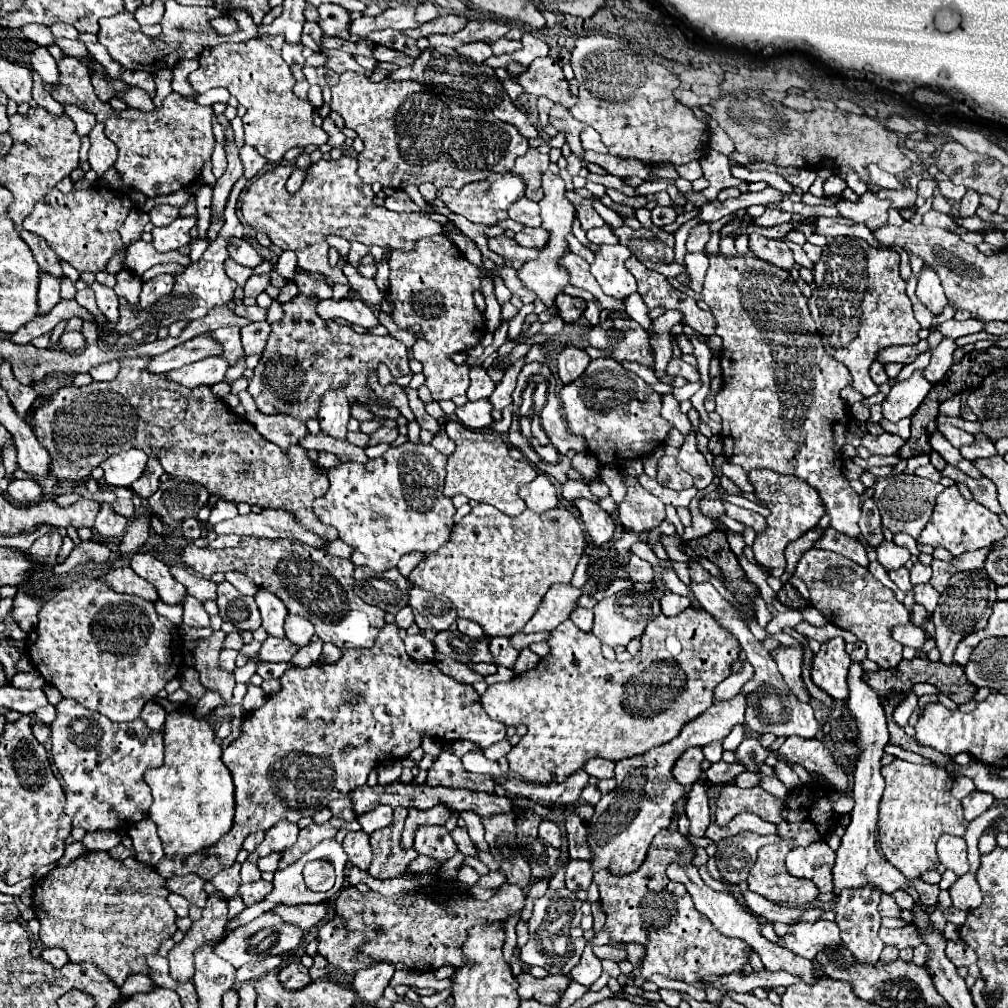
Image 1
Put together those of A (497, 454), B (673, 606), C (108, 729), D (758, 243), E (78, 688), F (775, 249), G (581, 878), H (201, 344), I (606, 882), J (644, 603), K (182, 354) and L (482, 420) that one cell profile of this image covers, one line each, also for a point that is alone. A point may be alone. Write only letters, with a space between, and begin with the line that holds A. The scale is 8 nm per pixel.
A
B
C
D F
E
G
H K
I
J
L

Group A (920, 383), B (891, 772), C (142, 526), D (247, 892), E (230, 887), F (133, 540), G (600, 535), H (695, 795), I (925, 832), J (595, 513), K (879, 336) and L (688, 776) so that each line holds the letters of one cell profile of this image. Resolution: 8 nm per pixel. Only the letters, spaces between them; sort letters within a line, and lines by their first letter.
A
B I
C F
D
E
G J
H
K
L

